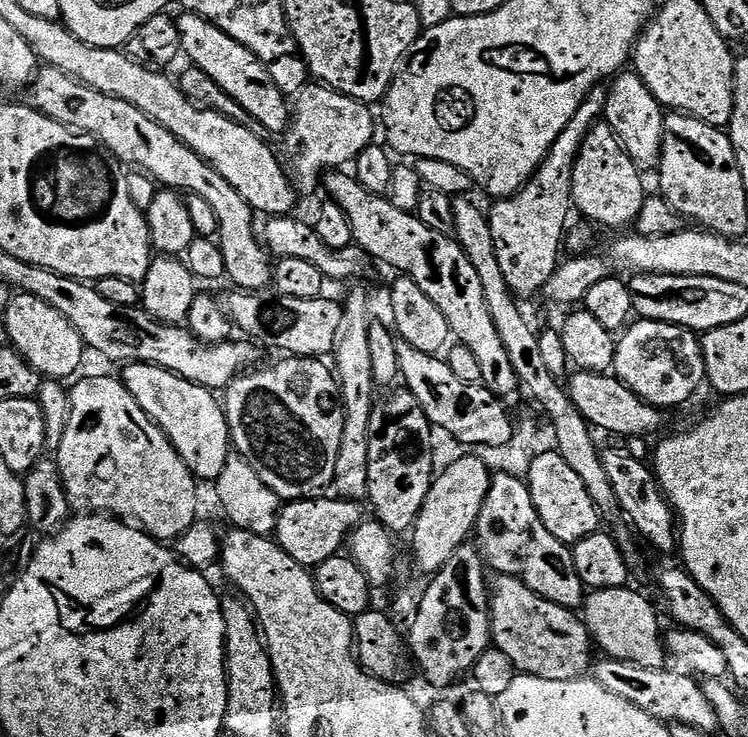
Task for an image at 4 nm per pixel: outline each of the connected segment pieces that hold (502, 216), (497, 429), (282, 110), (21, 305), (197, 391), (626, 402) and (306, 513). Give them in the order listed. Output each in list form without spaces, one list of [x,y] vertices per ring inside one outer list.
[[[597,86],[588,92],[582,107],[570,118],[566,130],[558,134],[554,146],[546,154],[546,158],[536,167],[536,175],[524,185],[520,191],[513,196],[506,196],[495,201],[492,209],[488,208],[486,215],[488,218],[490,232],[493,235],[494,250],[497,252],[498,266],[501,267],[502,278],[506,287],[519,299],[530,298],[535,292],[536,295],[543,293],[546,282],[550,278],[558,265],[561,263],[562,245],[565,243],[566,229],[569,227],[568,215],[573,215],[574,205],[572,202],[572,175],[576,159],[580,153],[580,143],[586,138],[586,134],[603,117],[604,107],[608,101],[608,88]]]
[[[401,340],[397,341],[395,348],[399,375],[433,427],[446,430],[458,441],[470,445],[470,448],[502,446],[511,440],[516,429],[515,423],[512,424],[507,407],[492,391],[482,384],[462,382],[450,369],[448,362],[437,355],[428,355]]]
[[[184,14],[181,17],[175,21],[175,24],[180,35],[182,52],[185,52],[238,107],[245,108],[266,131],[283,133],[290,123],[290,104],[284,93],[278,90],[278,86],[274,86],[265,64],[246,46],[242,46],[234,38],[227,36],[222,29],[214,26],[209,20],[191,14]]]
[[[16,294],[8,301],[8,309],[2,314],[4,328],[8,331],[11,347],[20,353],[34,371],[44,378],[75,377],[84,360],[86,345],[78,330],[54,306],[42,298]]]
[[[132,362],[123,370],[122,382],[128,392],[162,429],[193,475],[200,476],[206,470],[214,472],[223,467],[230,455],[231,436],[223,405],[213,391],[154,364]]]
[[[577,371],[575,375],[566,384],[566,391],[593,429],[601,428],[604,432],[613,432],[616,436],[624,436],[623,438],[648,438],[651,437],[651,432],[656,432],[663,426],[665,413],[640,396],[635,396],[615,375],[582,371]]]
[[[305,498],[285,503],[279,509],[276,519],[274,539],[280,548],[294,558],[303,568],[315,570],[320,564],[330,557],[337,555],[340,548],[345,547],[346,541],[352,535],[352,529],[361,523],[361,505],[354,500],[343,498],[331,498],[332,500],[320,500],[324,498]]]

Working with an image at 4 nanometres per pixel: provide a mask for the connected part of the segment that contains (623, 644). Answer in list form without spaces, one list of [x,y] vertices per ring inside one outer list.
[[[632,586],[593,591],[585,599],[582,619],[588,625],[589,637],[604,656],[647,668],[665,667],[666,644],[662,632],[660,636],[660,620],[651,602],[642,593],[635,592]]]

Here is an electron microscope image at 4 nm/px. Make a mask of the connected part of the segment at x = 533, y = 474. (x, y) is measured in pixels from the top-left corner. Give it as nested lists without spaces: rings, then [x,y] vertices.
[[[559,452],[541,454],[535,458],[526,483],[538,510],[538,518],[542,518],[546,530],[550,530],[550,534],[554,534],[554,538],[558,538],[563,544],[576,545],[588,535],[601,531],[602,521],[596,504],[590,498],[590,494],[586,494],[582,478],[578,478],[578,474],[574,474],[574,470],[566,466]]]

